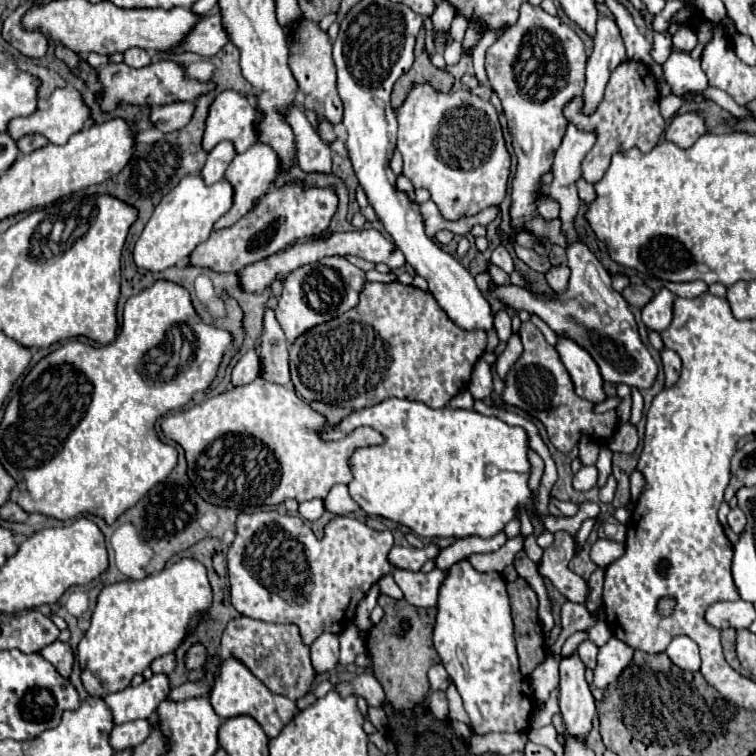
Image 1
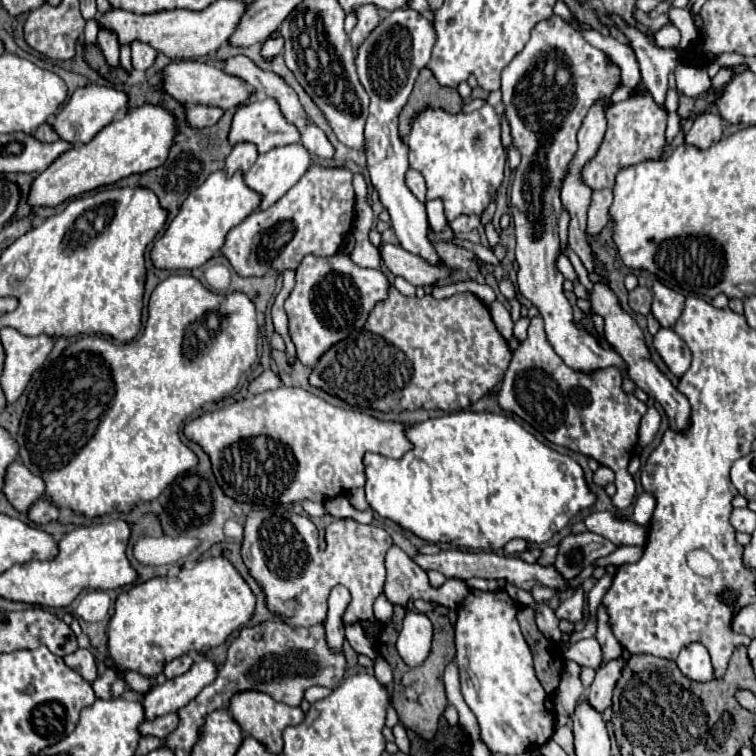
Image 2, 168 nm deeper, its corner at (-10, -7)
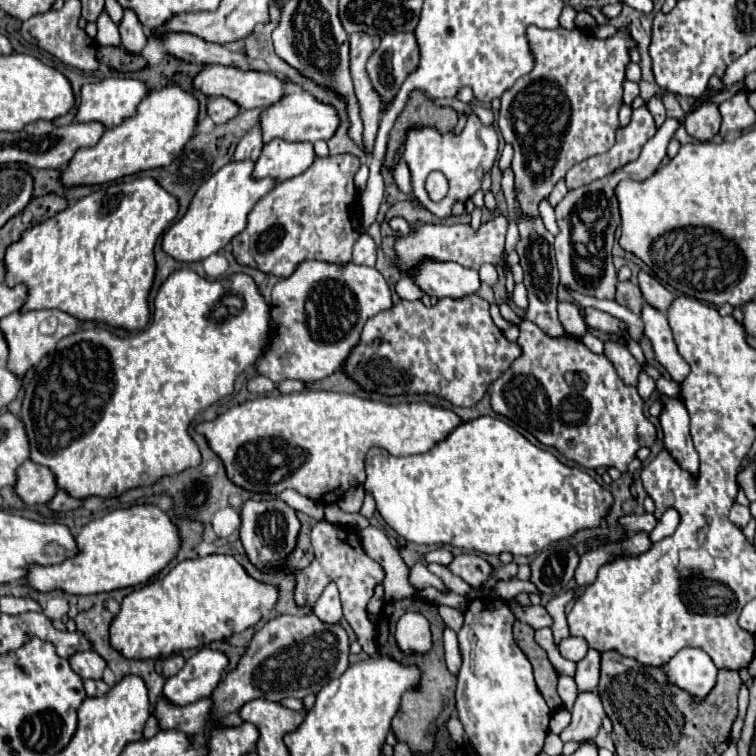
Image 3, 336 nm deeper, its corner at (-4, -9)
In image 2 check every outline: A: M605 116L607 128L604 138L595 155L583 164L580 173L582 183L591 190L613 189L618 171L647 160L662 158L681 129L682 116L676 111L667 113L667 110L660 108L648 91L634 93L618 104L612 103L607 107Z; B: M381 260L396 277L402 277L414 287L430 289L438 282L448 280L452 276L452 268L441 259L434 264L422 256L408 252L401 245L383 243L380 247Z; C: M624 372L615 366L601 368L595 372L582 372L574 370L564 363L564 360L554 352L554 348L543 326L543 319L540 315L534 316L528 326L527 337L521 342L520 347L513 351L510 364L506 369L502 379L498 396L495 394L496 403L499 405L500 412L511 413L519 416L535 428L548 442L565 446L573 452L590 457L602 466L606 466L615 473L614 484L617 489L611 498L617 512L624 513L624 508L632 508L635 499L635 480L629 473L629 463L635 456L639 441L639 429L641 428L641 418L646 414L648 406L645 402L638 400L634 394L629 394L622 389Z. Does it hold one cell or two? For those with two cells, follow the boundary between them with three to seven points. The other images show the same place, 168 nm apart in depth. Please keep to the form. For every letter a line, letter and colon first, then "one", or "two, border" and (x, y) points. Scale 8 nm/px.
A: two, border (667, 113), (664, 145), (662, 147), (663, 153)
B: one
C: one

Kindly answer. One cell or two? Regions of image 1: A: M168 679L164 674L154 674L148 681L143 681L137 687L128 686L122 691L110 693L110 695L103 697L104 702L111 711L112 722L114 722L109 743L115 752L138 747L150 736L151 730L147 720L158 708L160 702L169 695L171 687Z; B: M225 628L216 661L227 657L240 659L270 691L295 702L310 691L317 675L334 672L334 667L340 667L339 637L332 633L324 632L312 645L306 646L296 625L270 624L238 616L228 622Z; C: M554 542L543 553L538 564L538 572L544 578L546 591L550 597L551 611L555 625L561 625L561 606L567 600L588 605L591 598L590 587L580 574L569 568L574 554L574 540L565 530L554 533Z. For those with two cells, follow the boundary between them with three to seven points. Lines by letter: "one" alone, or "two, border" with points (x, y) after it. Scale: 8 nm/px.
A: two, border (146, 720), (144, 718), (137, 718), (114, 726)
B: two, border (309, 646), (309, 659), (316, 675)
C: two, border (543, 577), (546, 577), (567, 599)

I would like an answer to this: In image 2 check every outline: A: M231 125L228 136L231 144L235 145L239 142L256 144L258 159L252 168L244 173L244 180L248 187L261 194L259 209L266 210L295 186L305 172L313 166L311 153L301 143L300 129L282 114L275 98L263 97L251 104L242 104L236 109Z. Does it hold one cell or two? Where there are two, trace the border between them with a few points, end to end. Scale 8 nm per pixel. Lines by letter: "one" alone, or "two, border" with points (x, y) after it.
A: two, border (300, 143), (276, 145), (259, 154)

